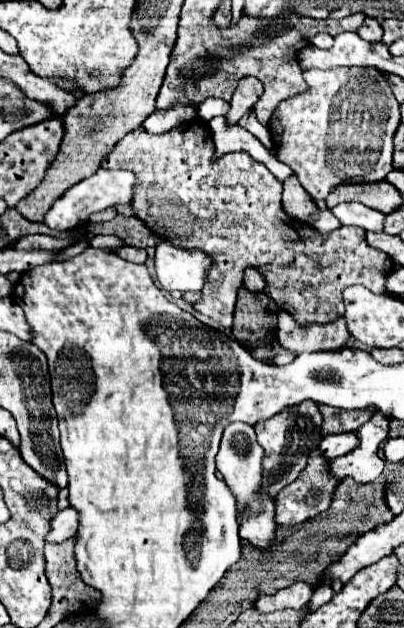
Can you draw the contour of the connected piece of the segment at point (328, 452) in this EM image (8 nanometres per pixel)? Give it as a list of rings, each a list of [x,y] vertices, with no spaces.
[[[355,433],[327,435],[319,443],[319,453],[327,459],[335,459],[335,457],[343,457],[343,455],[351,453],[353,449],[357,449],[357,445],[359,445],[359,439]]]

